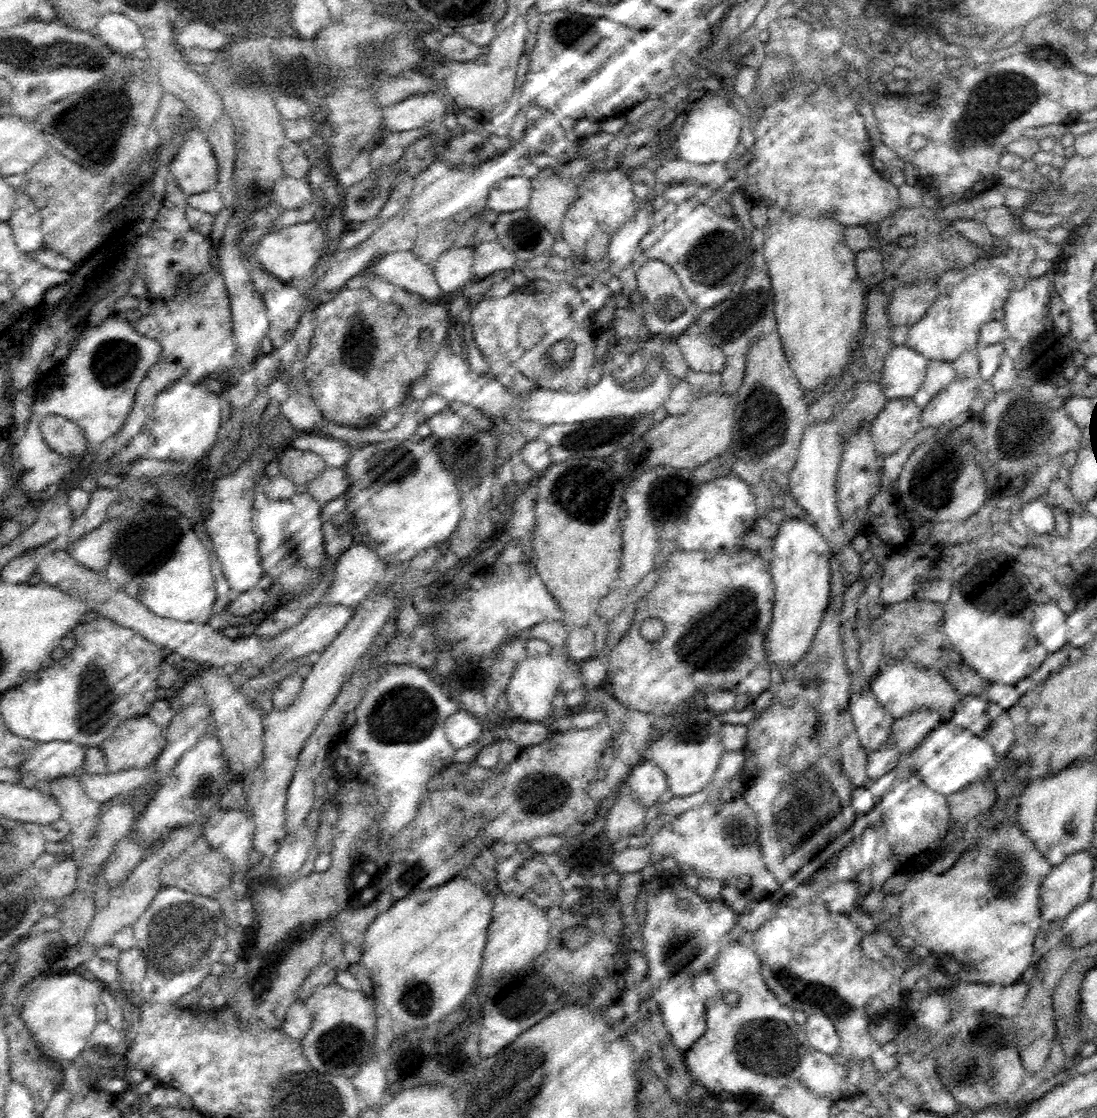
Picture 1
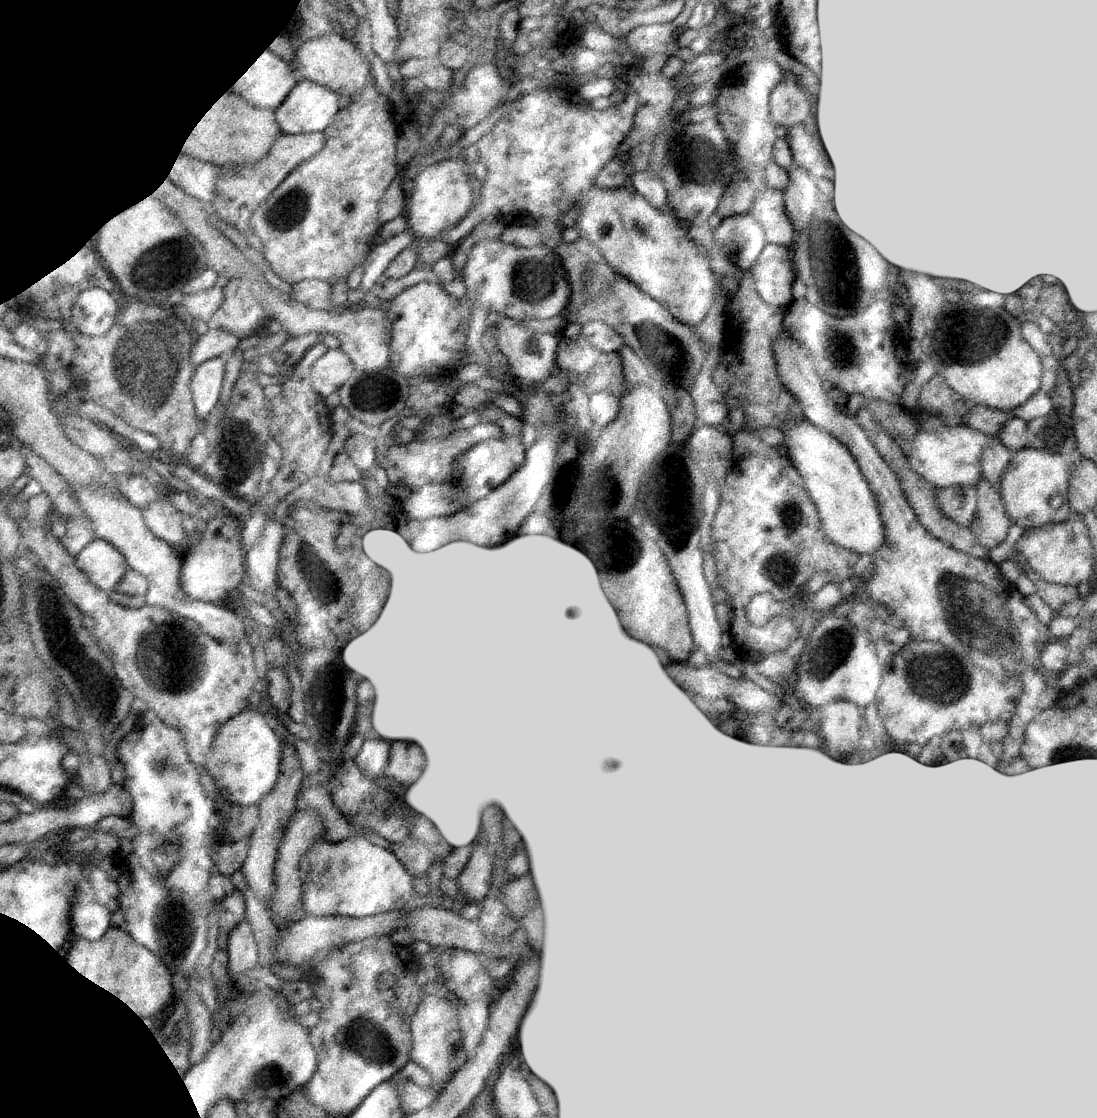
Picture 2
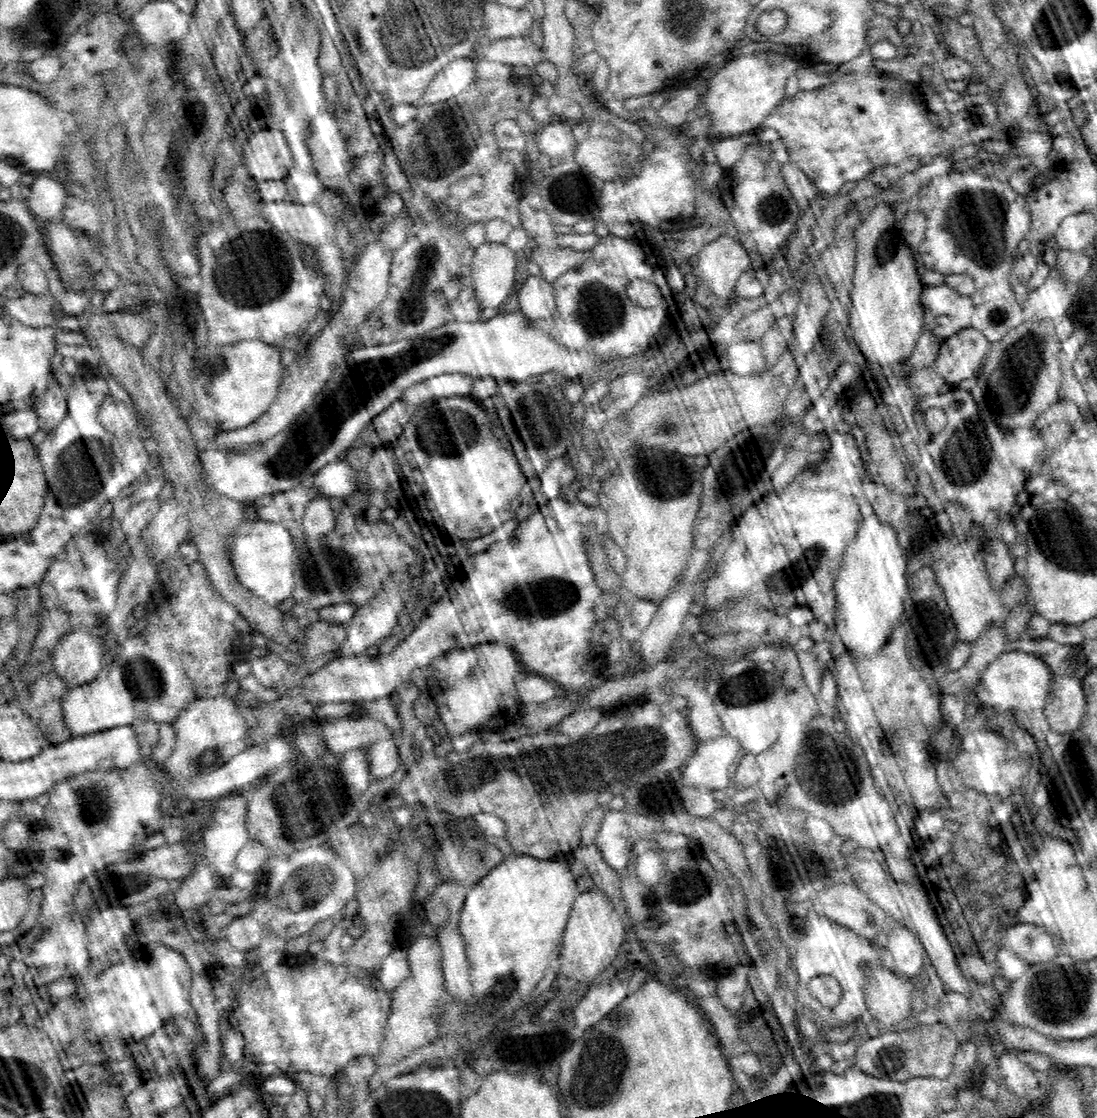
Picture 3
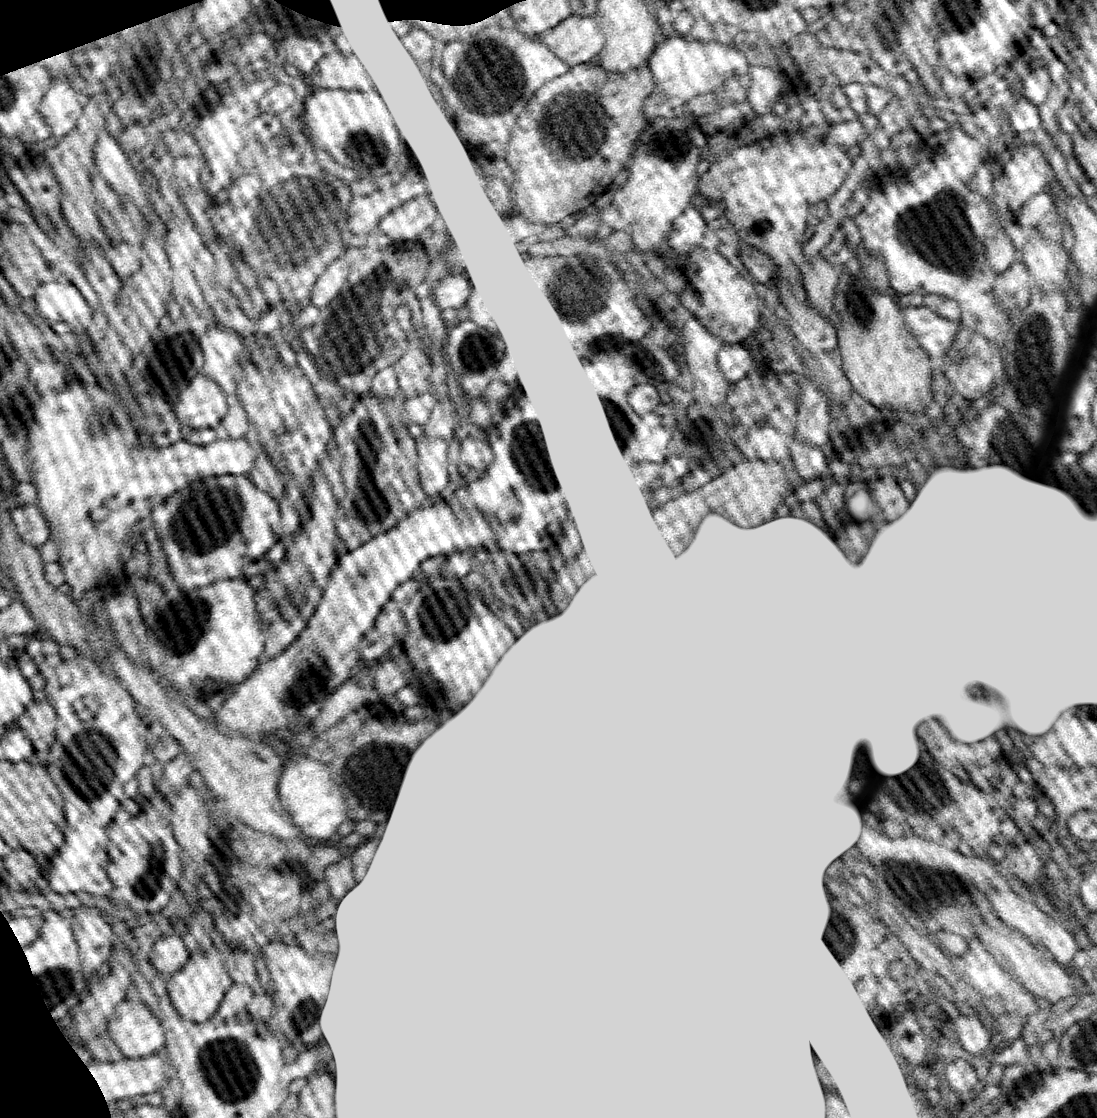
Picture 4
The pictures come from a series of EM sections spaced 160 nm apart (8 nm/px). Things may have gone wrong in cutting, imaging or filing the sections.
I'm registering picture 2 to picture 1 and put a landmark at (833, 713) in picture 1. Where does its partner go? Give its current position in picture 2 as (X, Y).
(928, 529)

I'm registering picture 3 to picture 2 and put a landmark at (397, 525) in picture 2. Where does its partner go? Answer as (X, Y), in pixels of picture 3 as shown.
(511, 307)

